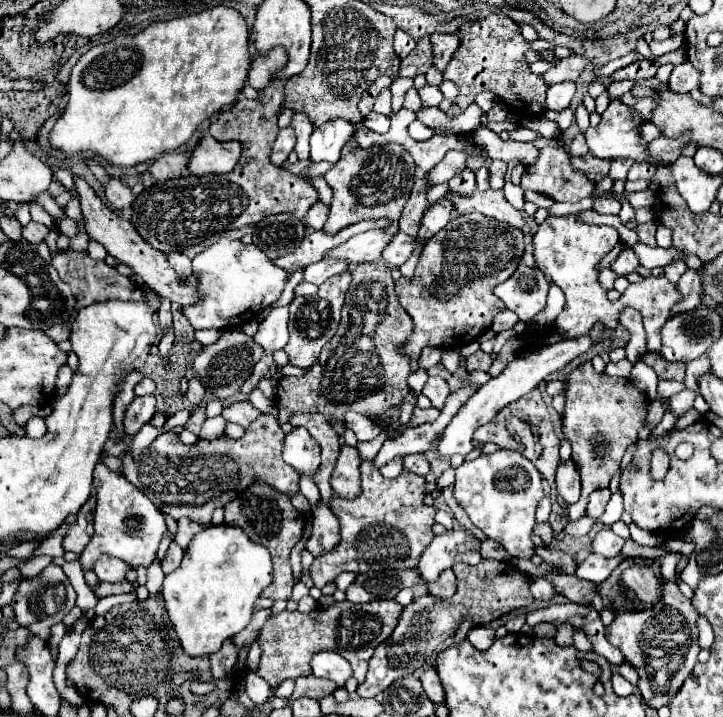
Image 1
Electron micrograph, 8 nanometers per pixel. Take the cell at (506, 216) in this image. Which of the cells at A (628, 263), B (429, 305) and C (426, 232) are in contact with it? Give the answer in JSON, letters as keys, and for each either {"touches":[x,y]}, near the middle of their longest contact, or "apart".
{"A":"apart","B":{"touches":[495,219]},"C":{"touches":[452,203]}}

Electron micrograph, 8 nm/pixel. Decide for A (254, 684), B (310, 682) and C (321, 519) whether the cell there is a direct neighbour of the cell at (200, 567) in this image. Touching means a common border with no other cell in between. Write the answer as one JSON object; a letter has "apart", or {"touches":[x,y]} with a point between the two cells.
{"A":"apart","B":"apart","C":"apart"}

